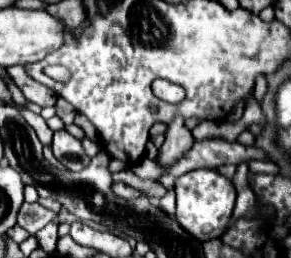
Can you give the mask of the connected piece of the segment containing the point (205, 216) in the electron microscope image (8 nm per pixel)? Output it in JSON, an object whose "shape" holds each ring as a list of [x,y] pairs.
{"shape":[[[213,168],[191,170],[191,172],[183,174],[181,178],[177,178],[175,192],[177,192],[175,218],[191,234],[197,234],[197,238],[201,238],[201,242],[211,240],[211,238],[219,238],[227,230],[229,218],[231,218],[233,208],[235,208],[237,192],[235,192],[233,182],[229,178],[225,178],[221,172],[217,172]]]}

